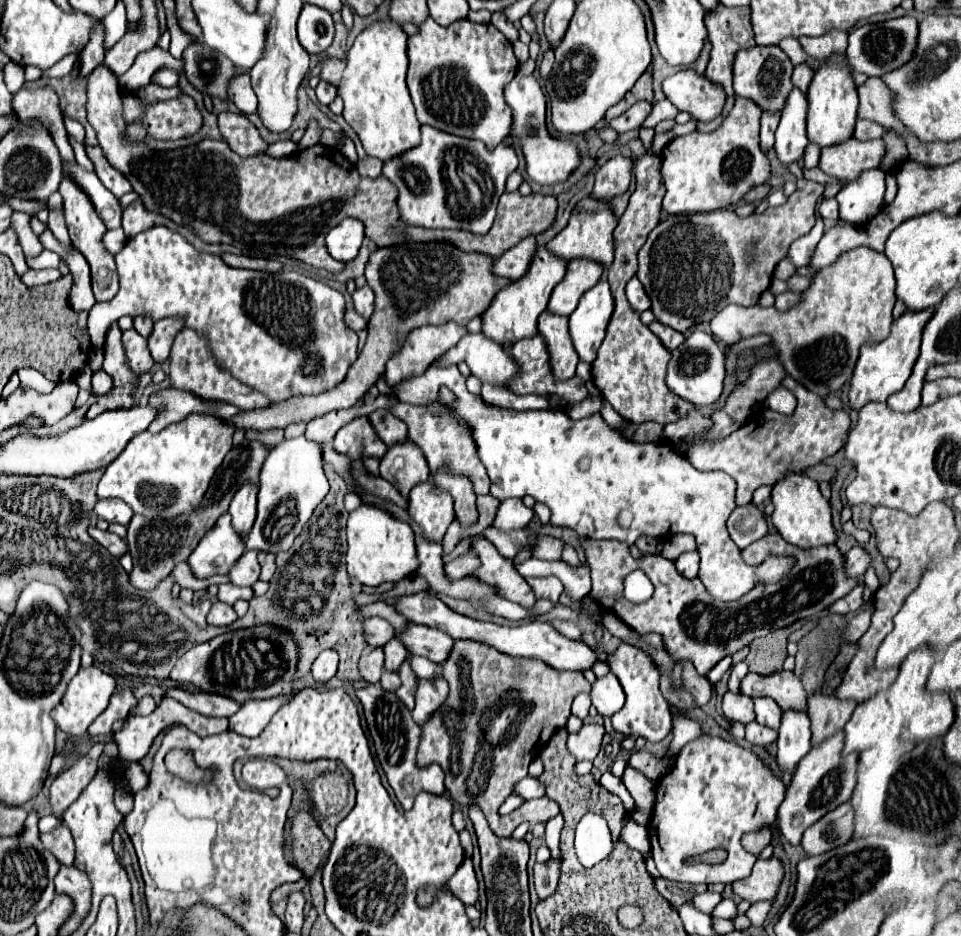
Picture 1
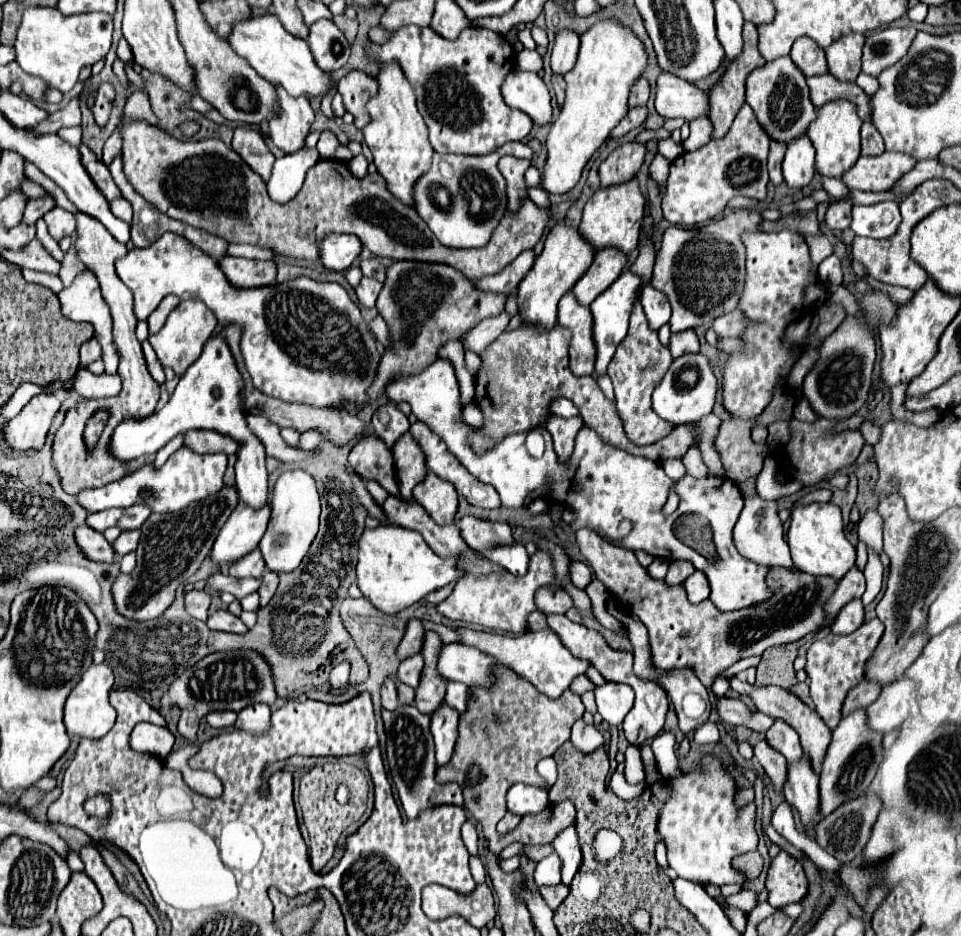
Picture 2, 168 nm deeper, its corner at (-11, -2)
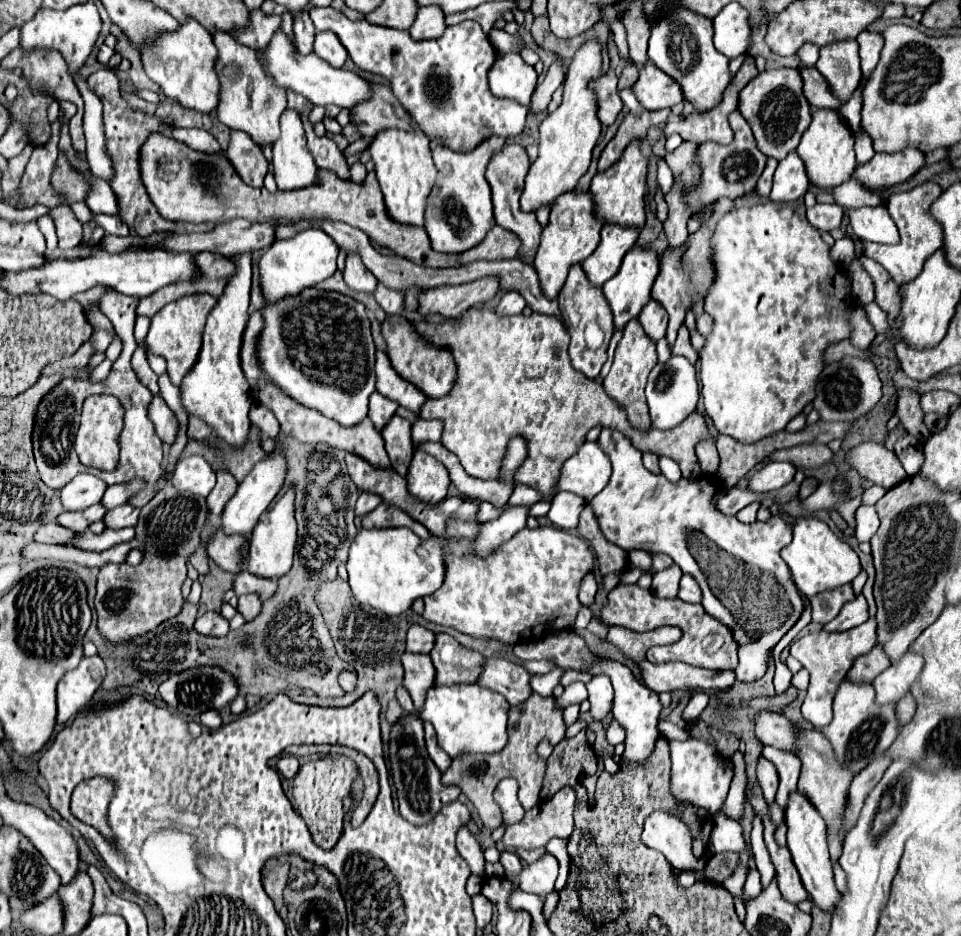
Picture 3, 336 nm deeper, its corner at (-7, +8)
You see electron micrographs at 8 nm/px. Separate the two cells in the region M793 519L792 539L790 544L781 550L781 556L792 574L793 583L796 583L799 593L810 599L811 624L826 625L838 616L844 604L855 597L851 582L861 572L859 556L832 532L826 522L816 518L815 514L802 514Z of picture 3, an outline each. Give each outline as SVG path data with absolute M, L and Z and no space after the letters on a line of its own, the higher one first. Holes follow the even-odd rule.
M802 514L793 519L792 539L790 544L781 550L781 556L792 574L793 583L796 583L799 593L812 599L814 596L853 582L856 575L861 572L858 554L836 536L826 522L816 518L815 514Z
M851 583L843 584L843 587L837 587L833 591L827 591L810 599L812 604L811 621L812 625L826 625L834 620L836 616L847 604L854 599L855 593Z

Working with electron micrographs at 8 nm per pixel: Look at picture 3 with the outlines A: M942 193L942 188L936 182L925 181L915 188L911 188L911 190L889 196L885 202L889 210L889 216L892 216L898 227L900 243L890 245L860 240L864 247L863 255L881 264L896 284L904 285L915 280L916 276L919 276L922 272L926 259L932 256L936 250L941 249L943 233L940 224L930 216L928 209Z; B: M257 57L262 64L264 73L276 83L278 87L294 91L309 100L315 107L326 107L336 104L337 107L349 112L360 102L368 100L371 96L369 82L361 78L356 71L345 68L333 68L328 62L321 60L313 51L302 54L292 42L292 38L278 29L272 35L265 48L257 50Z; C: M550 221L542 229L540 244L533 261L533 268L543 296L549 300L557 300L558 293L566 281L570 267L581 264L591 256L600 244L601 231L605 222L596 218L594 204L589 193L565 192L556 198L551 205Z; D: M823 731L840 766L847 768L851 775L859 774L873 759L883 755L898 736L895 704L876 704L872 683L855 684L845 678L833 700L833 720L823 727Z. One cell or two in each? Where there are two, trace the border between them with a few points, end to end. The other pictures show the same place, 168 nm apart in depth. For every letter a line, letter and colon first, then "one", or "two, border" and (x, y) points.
A: one
B: one
C: one
D: one

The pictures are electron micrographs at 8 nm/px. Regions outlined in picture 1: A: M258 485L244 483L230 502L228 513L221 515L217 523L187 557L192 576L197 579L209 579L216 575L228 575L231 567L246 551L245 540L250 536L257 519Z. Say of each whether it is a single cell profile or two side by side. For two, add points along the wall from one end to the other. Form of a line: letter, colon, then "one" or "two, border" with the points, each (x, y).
A: two, border (227, 513), (230, 515), (232, 527), (244, 540)

